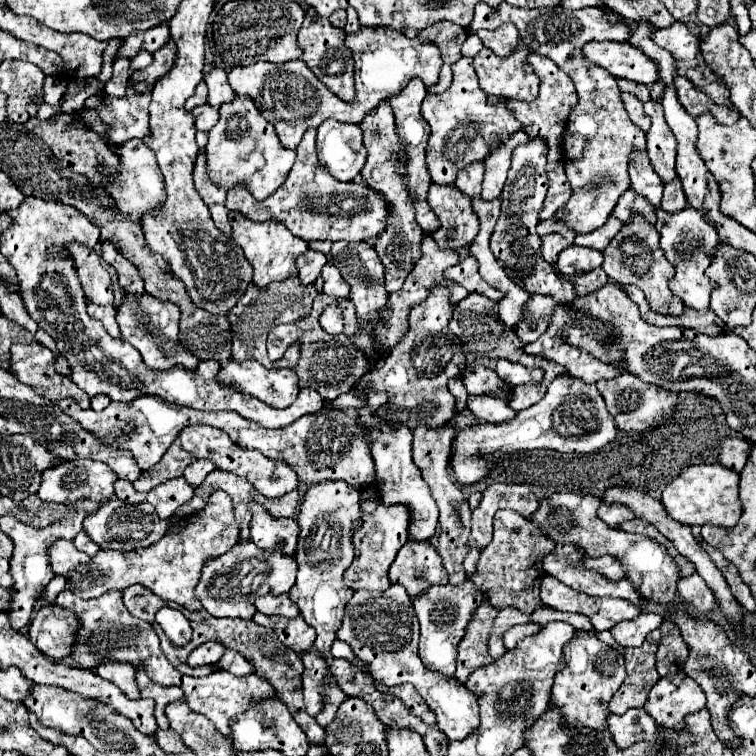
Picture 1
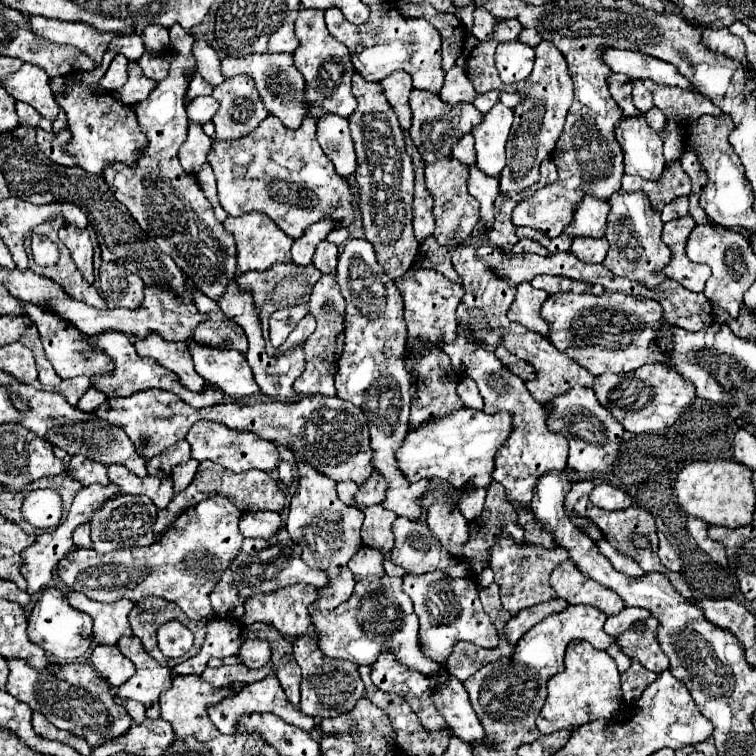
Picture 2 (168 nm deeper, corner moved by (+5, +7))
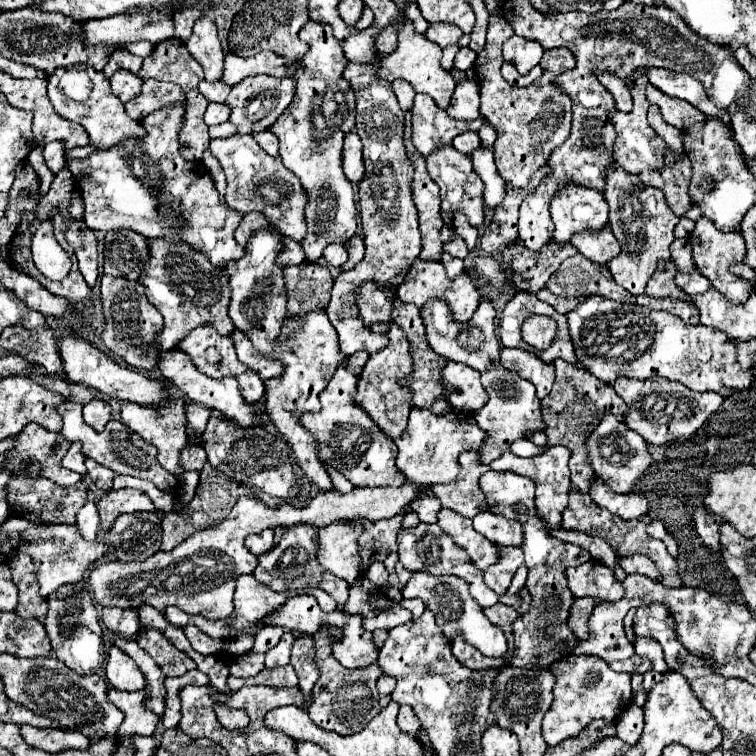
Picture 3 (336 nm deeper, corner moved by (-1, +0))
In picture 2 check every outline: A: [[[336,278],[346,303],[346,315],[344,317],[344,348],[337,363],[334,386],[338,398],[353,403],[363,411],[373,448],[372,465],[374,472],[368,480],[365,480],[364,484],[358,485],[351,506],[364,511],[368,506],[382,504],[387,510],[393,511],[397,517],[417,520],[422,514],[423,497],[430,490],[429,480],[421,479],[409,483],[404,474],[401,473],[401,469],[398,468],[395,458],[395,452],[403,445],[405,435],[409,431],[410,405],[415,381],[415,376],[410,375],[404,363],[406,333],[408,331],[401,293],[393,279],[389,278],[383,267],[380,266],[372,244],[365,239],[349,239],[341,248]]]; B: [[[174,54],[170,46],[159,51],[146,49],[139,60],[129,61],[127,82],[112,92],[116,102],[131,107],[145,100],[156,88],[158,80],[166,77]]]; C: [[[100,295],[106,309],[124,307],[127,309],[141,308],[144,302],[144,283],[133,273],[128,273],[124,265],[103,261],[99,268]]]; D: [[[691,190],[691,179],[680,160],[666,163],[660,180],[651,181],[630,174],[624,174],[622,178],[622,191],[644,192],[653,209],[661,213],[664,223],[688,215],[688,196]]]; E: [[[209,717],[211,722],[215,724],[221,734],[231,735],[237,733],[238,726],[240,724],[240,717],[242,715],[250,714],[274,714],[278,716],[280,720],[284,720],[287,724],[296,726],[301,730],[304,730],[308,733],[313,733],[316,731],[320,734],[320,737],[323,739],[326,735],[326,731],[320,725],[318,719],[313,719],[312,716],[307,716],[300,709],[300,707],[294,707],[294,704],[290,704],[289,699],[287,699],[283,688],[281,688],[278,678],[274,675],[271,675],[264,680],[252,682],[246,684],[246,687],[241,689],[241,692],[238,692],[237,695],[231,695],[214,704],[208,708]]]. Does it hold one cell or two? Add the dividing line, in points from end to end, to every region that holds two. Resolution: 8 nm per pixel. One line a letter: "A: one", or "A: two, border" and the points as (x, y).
A: two, border (374, 471), (380, 474), (387, 485), (385, 499), (382, 503)
B: two, border (136, 61), (146, 75), (157, 80)
C: one
D: two, border (687, 197), (675, 197), (661, 212)
E: one

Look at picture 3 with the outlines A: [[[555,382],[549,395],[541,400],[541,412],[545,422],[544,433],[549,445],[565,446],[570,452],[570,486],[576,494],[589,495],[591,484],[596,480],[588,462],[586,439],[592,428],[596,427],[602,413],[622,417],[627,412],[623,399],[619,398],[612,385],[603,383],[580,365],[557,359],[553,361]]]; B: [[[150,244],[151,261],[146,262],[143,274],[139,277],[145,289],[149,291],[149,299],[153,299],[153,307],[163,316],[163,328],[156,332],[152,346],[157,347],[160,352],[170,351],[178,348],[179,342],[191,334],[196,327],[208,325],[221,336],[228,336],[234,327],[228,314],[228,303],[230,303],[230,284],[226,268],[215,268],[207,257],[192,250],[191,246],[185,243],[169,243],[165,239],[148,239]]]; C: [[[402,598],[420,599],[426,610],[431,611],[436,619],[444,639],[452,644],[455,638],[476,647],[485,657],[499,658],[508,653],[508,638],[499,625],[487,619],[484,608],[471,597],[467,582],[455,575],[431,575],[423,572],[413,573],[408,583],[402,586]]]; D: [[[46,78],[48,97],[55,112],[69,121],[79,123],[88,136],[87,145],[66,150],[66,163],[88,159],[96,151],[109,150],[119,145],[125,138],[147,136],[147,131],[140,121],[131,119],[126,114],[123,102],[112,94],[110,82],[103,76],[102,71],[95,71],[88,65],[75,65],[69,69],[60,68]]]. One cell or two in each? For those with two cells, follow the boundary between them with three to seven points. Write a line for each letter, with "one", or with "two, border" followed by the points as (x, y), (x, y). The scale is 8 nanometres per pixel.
A: one
B: one
C: one
D: one

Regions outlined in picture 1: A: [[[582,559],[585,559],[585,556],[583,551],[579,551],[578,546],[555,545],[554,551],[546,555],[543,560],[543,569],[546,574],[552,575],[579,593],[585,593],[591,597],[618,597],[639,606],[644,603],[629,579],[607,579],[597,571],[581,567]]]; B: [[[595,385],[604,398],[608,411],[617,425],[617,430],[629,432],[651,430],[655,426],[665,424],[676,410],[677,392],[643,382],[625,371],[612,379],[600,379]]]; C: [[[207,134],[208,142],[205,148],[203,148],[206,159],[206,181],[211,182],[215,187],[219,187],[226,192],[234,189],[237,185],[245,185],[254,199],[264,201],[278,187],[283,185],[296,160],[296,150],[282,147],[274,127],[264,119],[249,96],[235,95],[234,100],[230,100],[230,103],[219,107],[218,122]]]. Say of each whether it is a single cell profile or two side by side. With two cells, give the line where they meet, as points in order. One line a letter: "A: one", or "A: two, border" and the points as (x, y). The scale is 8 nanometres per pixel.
A: one
B: one
C: one

